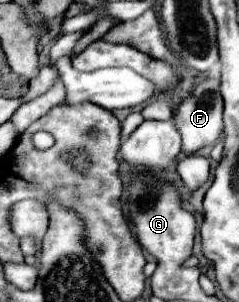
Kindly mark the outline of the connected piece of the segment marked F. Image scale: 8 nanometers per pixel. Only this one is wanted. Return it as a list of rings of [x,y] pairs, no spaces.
[[[206,79],[204,83],[198,83],[192,91],[190,97],[186,97],[174,117],[172,117],[178,133],[182,135],[182,153],[184,155],[192,155],[196,151],[200,151],[202,147],[212,145],[220,135],[222,135],[222,95],[220,95],[220,81],[216,79]]]

